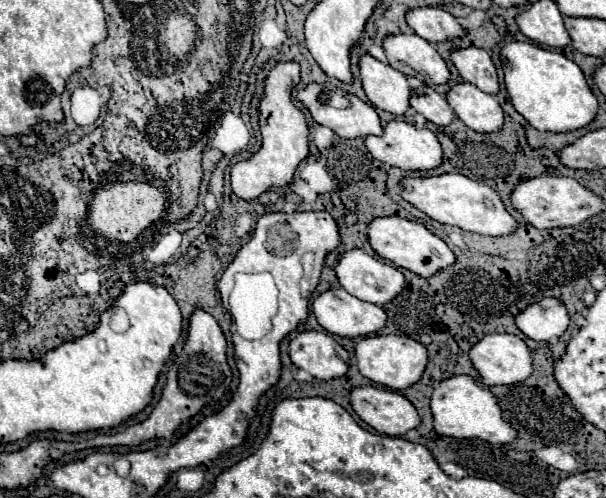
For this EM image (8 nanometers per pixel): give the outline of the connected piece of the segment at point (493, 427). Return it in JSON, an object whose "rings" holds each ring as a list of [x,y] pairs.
{"rings":[[[452,376],[442,380],[432,394],[434,430],[450,438],[480,438],[490,444],[512,444],[518,432],[502,418],[498,398],[472,376]]]}

